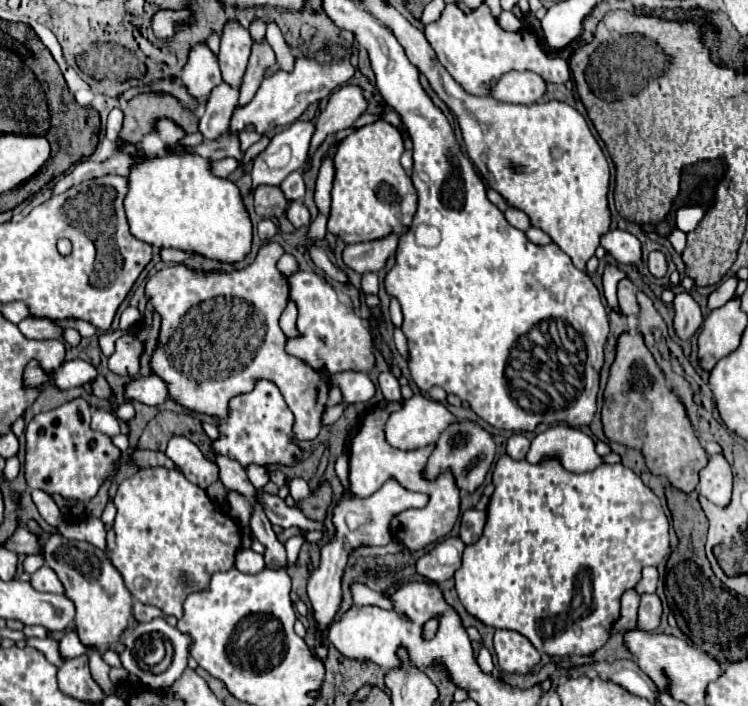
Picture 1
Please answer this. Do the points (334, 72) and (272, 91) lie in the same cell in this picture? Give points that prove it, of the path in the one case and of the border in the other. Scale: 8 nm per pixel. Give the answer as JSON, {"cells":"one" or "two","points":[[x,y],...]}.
{"cells":"one","points":[[303,85]]}

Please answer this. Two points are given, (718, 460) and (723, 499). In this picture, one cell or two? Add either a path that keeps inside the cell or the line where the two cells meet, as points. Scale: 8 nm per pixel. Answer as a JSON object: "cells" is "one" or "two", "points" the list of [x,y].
{"cells":"one","points":[[721,480]]}

